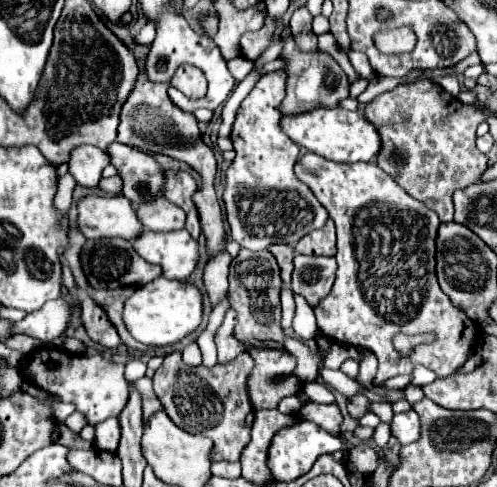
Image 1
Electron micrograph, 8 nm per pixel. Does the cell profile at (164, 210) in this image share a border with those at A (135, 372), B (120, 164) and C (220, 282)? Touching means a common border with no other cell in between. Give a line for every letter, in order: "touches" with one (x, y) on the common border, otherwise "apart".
A: apart
B: touches (148, 199)
C: apart

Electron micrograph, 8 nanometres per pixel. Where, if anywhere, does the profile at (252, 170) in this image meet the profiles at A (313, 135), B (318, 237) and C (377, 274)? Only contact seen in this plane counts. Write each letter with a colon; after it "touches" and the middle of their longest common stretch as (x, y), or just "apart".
A: touches (287, 134)
B: touches (311, 231)
C: touches (309, 187)

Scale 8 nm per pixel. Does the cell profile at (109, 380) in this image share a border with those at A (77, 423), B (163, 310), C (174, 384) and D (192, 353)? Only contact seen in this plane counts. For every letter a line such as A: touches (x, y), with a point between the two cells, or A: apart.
A: touches (83, 415)
B: apart
C: apart
D: apart

